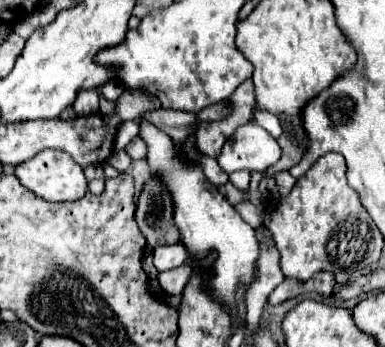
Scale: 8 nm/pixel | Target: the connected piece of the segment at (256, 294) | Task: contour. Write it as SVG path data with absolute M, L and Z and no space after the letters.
M264 242L264 246L260 248L260 260L258 260L258 278L250 288L248 294L248 314L246 320L250 326L256 326L260 322L262 310L268 302L270 292L284 280L284 274L280 272L278 266L278 250L274 248L272 242Z

